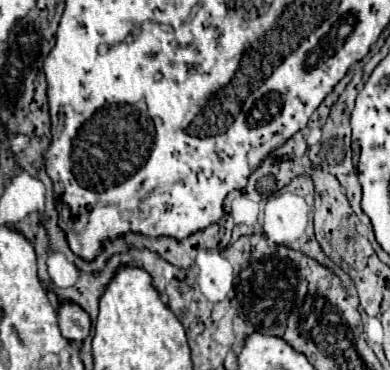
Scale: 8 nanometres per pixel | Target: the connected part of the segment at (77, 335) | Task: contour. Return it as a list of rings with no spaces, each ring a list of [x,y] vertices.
[[[60,302],[58,322],[60,322],[62,336],[68,338],[70,342],[80,344],[88,336],[90,316],[74,302]]]

